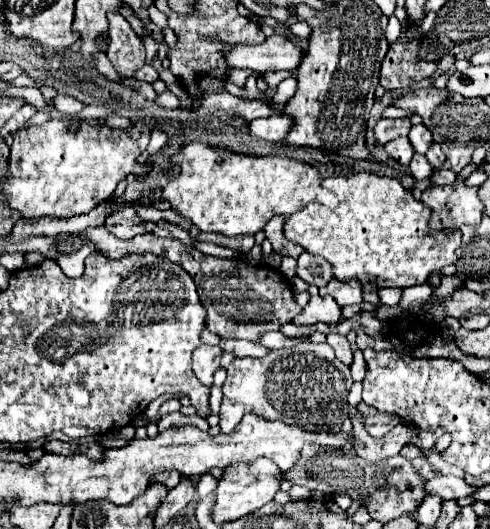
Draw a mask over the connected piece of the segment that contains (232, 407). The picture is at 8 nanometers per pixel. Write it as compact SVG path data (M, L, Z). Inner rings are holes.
M303 342L293 348L277 348L269 350L263 358L233 358L223 384L223 404L219 410L221 434L233 432L241 418L251 412L311 432L339 432L351 412L347 404L351 386L349 368L337 360L327 342Z

